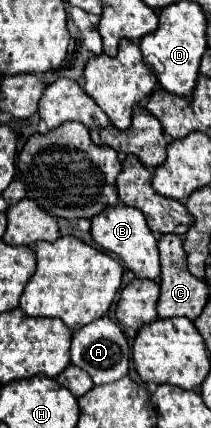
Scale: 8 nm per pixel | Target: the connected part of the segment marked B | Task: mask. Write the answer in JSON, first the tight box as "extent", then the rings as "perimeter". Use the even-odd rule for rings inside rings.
{"extent":[92,205,160,279],"perimeter":[[[114,205],[112,209],[104,209],[104,213],[98,213],[92,217],[92,239],[96,245],[100,245],[104,251],[116,255],[136,277],[140,279],[158,279],[160,275],[160,261],[158,261],[158,247],[156,237],[146,225],[146,219],[140,209],[126,207],[126,205]]]}

